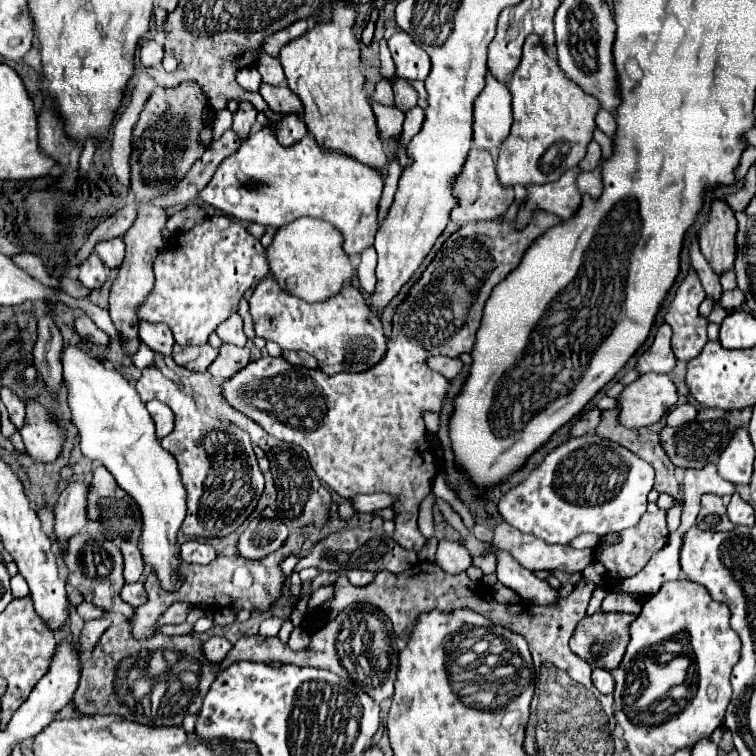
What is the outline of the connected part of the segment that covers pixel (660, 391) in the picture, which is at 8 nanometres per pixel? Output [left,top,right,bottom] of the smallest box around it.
[619,374,677,428]

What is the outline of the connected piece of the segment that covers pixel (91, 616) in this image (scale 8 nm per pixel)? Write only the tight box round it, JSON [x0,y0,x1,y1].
[77,602,105,622]

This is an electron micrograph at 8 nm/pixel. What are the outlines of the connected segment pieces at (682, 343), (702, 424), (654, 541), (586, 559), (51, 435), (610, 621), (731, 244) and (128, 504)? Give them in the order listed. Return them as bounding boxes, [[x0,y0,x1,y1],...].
[[665,270,709,360],[661,408,751,468],[595,502,669,580],[493,522,593,572],[19,402,63,462],[571,612,635,670],[699,198,737,276],[87,464,143,544]]

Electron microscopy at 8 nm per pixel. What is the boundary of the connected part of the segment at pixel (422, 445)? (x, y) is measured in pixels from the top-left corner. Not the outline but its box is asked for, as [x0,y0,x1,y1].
[221,210,559,552]

